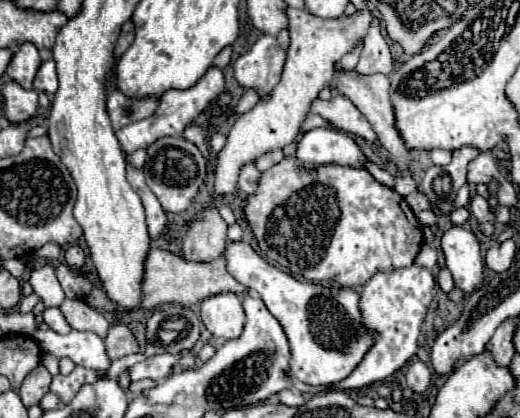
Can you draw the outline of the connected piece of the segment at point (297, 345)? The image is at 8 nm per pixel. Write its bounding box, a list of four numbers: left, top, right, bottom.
[224,240,372,386]

